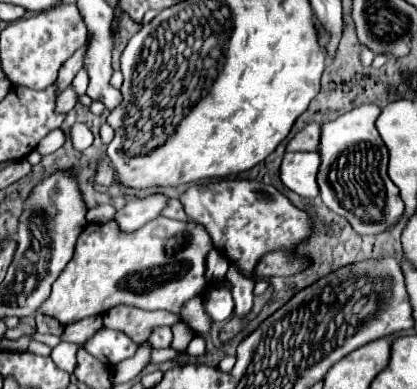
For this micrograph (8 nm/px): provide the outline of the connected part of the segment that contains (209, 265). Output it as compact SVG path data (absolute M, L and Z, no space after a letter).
M210 249L206 255L206 279L210 283L222 281L226 277L226 271L228 271L228 261L222 257L222 253Z

